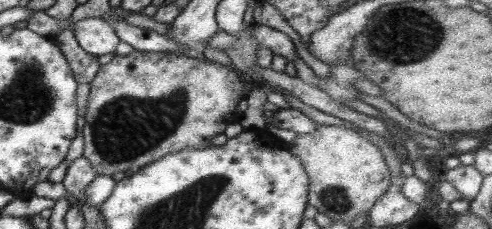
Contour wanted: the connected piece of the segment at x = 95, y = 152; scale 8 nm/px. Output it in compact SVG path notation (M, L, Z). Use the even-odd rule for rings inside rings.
M133 49L127 55L116 55L89 81L89 95L84 123L78 136L84 140L82 151L97 175L110 176L123 172L127 177L142 166L183 149L201 150L211 145L211 137L223 134L225 126L239 122L237 104L244 100L241 81L234 70L219 63L198 62L175 53L141 52Z

